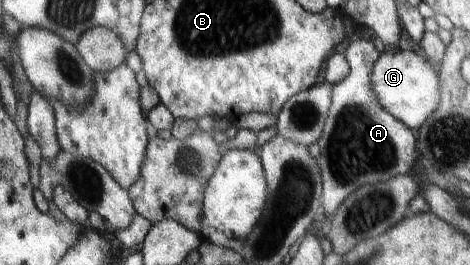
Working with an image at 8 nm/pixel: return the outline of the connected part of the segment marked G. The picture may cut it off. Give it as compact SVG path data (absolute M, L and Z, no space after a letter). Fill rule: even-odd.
M407 44L400 50L381 53L372 65L369 83L380 106L410 130L418 128L436 110L441 95L436 66L424 58L418 49Z

